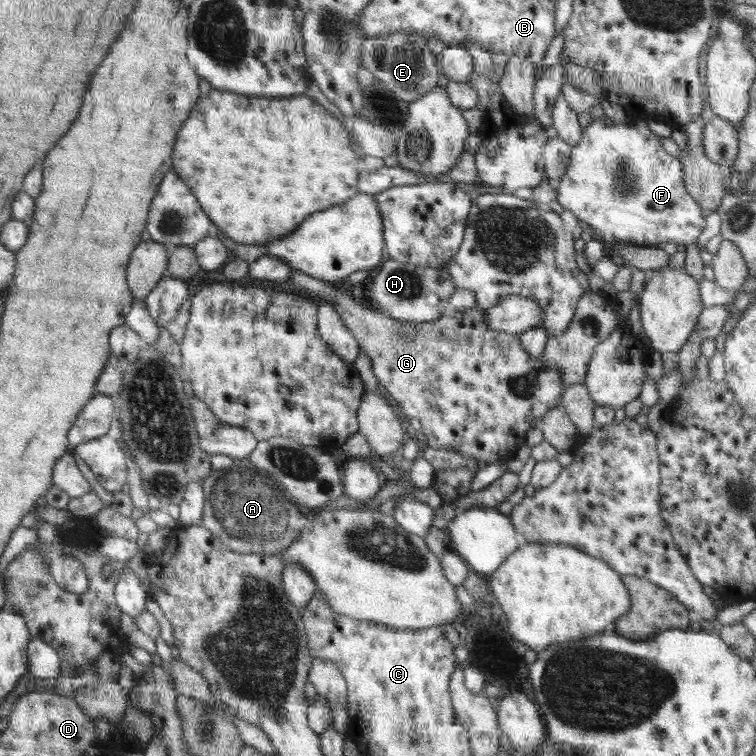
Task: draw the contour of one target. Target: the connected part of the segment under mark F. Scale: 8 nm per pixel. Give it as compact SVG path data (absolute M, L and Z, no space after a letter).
M604 116L601 119L595 119L588 127L584 130L584 137L578 141L576 146L571 147L571 157L569 166L567 167L566 173L558 178L557 181L554 181L554 188L556 190L557 200L560 203L560 206L570 210L572 214L575 214L578 219L582 220L587 228L591 228L595 231L596 235L610 237L612 239L624 240L634 245L645 245L645 246L658 246L661 242L674 242L680 246L691 245L692 243L698 240L700 232L704 229L704 216L702 216L702 210L700 210L700 205L698 202L684 190L684 182L682 182L682 164L672 158L660 144L660 138L650 132L648 128L647 120L639 121L632 124L631 122L627 123L618 123L611 120L609 117Z

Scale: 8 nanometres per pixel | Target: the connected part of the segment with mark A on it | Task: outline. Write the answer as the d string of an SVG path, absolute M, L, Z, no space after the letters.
M247 457L235 459L234 466L213 469L201 483L206 502L200 524L210 529L227 549L234 552L279 553L314 524L315 516L306 520L306 512L302 512L304 508L299 507L282 484Z

